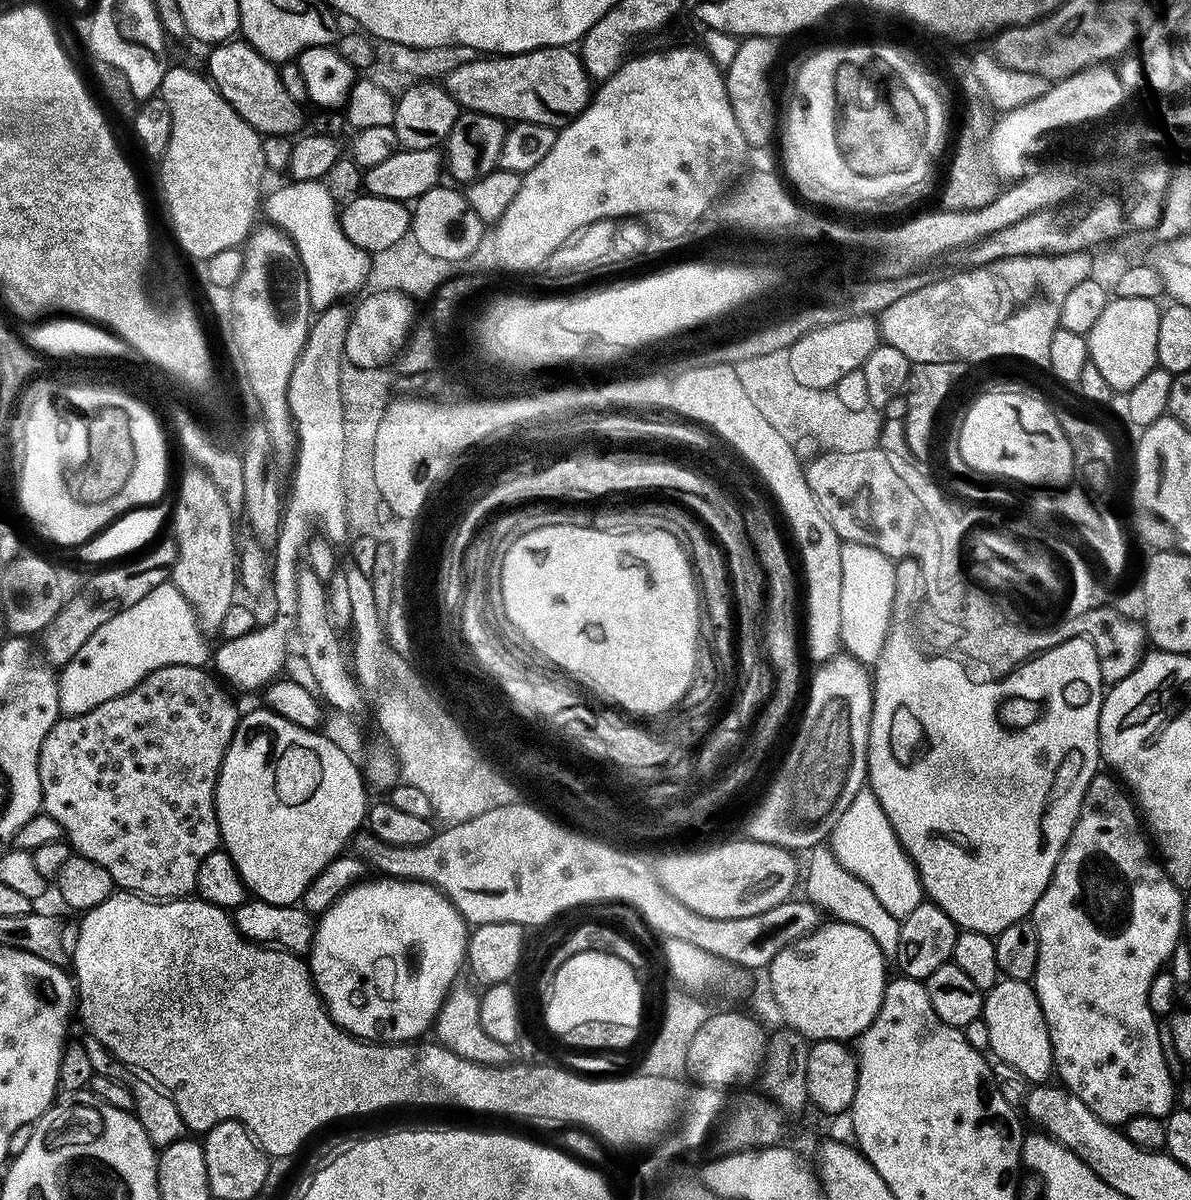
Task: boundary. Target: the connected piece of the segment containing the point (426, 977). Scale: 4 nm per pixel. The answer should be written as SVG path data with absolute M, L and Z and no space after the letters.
M376 878L380 880L361 879L353 888L347 888L344 893L328 907L325 912L319 913L316 922L316 933L312 939L312 948L306 954L306 963L309 972L312 973L312 981L316 983L316 990L320 993L320 999L324 1001L324 1007L332 1015L333 1022L344 1029L345 1032L356 1037L357 1040L379 1042L382 1044L406 1044L421 1039L424 1031L431 1029L436 1022L436 1015L440 1013L444 999L454 987L456 975L460 968L466 964L466 949L470 935L469 925L466 923L459 910L453 906L442 892L430 884L421 884L418 880L398 880L395 878Z

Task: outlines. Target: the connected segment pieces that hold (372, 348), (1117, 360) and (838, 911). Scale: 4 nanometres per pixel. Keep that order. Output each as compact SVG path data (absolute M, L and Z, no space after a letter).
M381 289L368 296L351 311L345 340L345 359L356 367L372 369L383 367L405 345L416 320L415 299L397 289Z
M1112 298L1102 318L1094 322L1088 331L1088 354L1090 362L1098 366L1102 378L1117 393L1129 392L1141 378L1146 378L1152 368L1157 367L1158 318L1161 305L1150 298Z
M827 843L816 844L815 847L809 849L808 856L810 858L806 878L804 880L803 877L802 880L802 892L804 888L805 899L835 920L862 927L879 945L886 958L894 958L898 950L901 929L899 917L890 914L860 878L855 878L838 863Z

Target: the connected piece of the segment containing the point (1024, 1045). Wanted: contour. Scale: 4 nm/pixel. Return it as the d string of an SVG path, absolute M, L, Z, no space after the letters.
M1007 978L997 980L995 986L987 989L982 1019L989 1030L988 1048L1006 1067L1032 1080L1028 1082L1044 1082L1048 1075L1053 1075L1052 1048L1046 1018L1043 1017L1039 998L1029 981Z

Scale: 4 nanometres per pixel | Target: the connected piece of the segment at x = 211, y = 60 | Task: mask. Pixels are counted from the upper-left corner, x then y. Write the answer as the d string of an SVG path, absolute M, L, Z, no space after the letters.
M233 38L211 49L208 56L207 75L216 89L230 102L230 106L246 123L264 136L287 136L299 133L306 124L300 113L301 105L287 94L277 65L254 50L243 38Z

